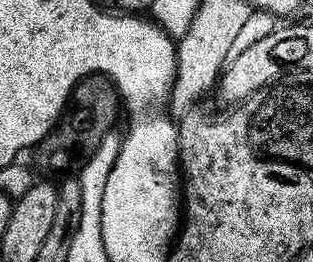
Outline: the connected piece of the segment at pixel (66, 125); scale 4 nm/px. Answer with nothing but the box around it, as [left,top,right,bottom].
[35,75,119,177]

